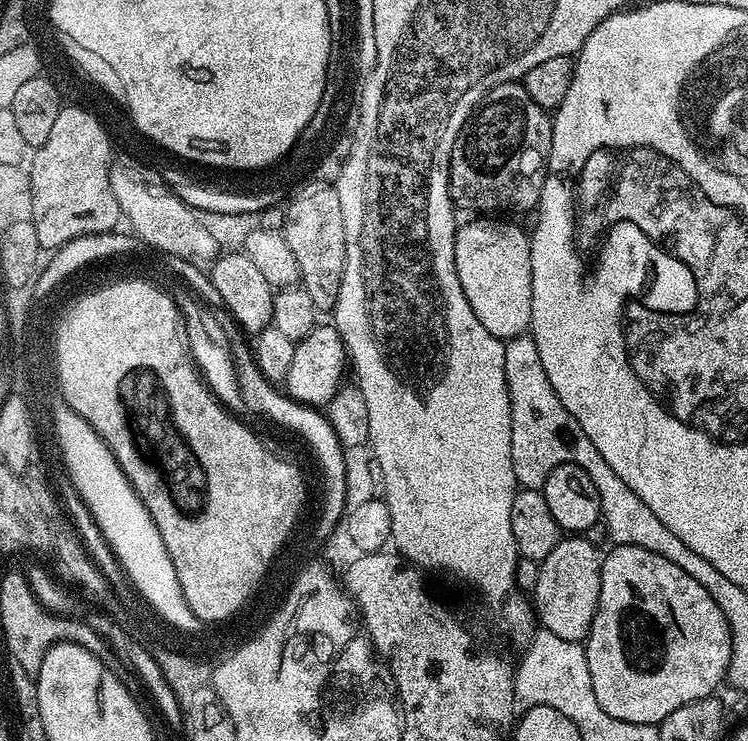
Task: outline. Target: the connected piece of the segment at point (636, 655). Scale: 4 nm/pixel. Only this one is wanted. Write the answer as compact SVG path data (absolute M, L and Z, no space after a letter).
M618 544L609 549L600 561L598 606L584 644L590 682L594 682L594 698L598 698L598 706L610 718L659 725L678 706L713 695L715 688L725 683L732 653L732 631L710 590L690 578L682 566L642 546Z

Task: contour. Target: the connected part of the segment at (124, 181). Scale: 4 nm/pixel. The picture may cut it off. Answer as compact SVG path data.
M113 165L110 169L110 188L118 202L121 217L132 226L131 231L141 243L159 251L184 257L188 260L215 259L219 253L218 242L215 236L205 227L203 221L195 220L184 212L187 204L178 199L175 194L160 201L159 196L150 190L132 171L126 170L122 165Z

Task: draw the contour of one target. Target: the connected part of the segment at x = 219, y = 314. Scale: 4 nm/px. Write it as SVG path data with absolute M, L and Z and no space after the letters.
M220 306L215 309L215 312L216 320L220 323L220 332L224 335L224 338L222 337L223 343L232 356L234 370L237 372L238 386L241 388L241 396L245 400L247 411L260 416L265 412L272 412L272 418L276 416L271 422L273 425L276 425L280 420L284 420L281 429L293 429L301 436L301 441L305 445L316 444L316 448L320 448L319 456L324 456L324 464L328 464L328 476L322 480L322 484L340 484L340 453L345 450L345 447L334 434L327 415L315 407L293 400L291 396L285 394L281 389L280 393L276 389L279 387L273 381L267 380L260 367L257 366L253 345L250 343L244 329L229 316L227 308Z

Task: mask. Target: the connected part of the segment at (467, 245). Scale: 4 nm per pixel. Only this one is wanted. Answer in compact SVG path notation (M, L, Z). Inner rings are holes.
M472 218L469 224L461 223L456 230L454 242L454 262L458 270L458 282L462 282L462 294L470 302L470 310L478 314L478 322L490 330L498 339L505 342L523 336L529 331L532 322L532 267L530 250L532 241L527 231L523 232L508 218Z

